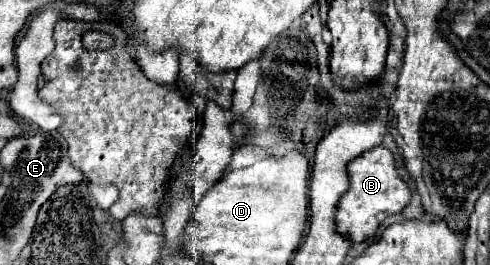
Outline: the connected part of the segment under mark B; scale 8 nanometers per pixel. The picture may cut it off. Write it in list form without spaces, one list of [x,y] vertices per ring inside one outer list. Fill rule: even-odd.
[[[374,147],[362,153],[360,157],[348,163],[346,173],[350,179],[350,187],[336,205],[334,225],[338,235],[344,235],[352,243],[362,243],[376,233],[378,225],[386,217],[400,213],[410,203],[410,189],[398,177],[394,167],[394,157],[386,147]]]

